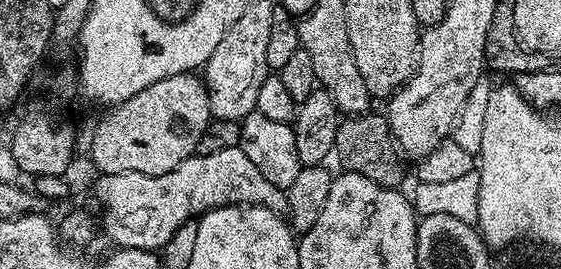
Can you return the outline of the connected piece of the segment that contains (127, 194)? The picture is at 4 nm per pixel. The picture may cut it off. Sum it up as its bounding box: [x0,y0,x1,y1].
[96,146,288,250]

